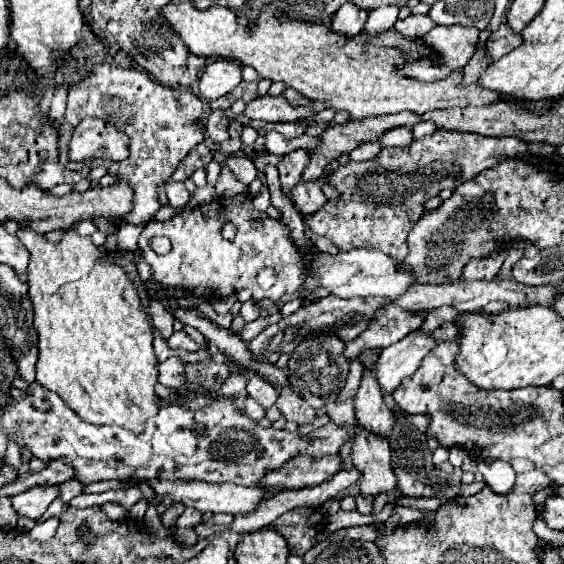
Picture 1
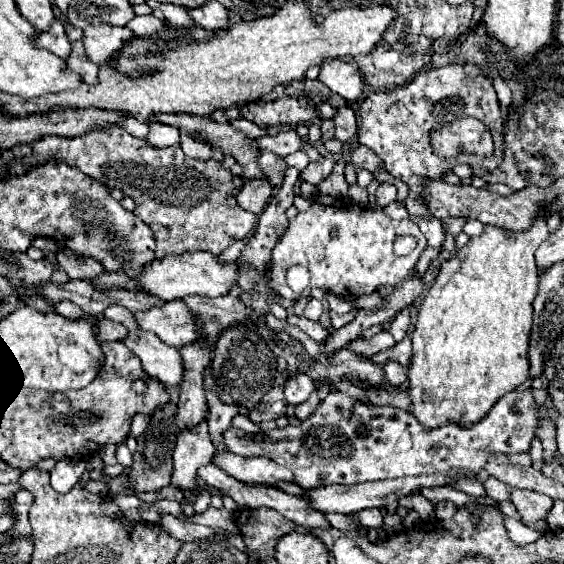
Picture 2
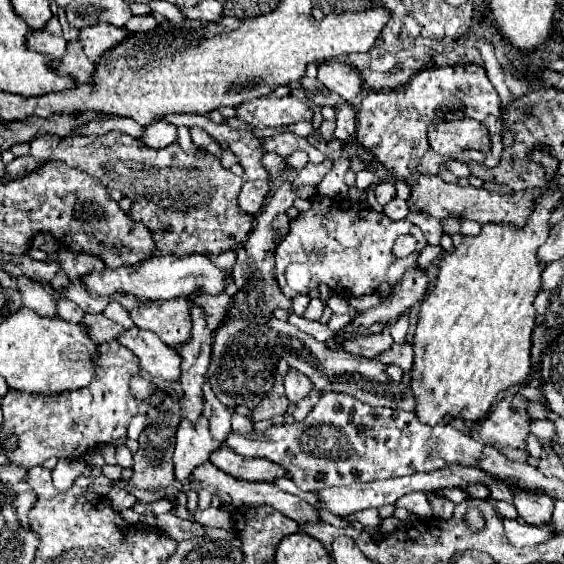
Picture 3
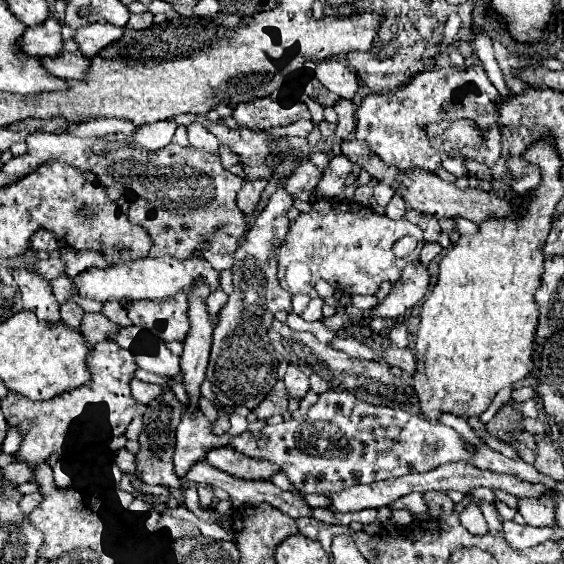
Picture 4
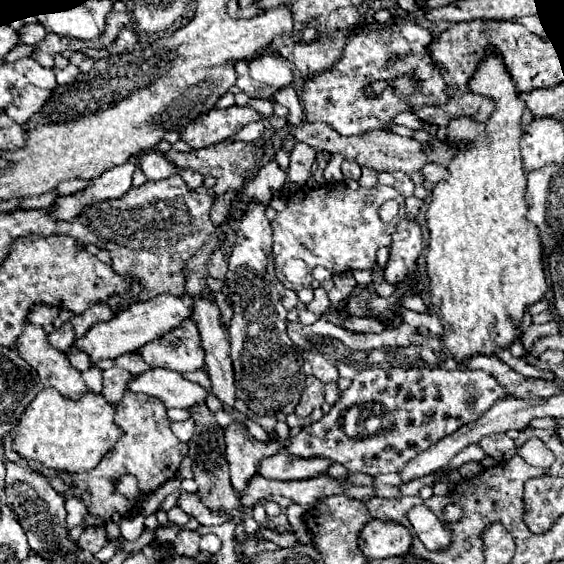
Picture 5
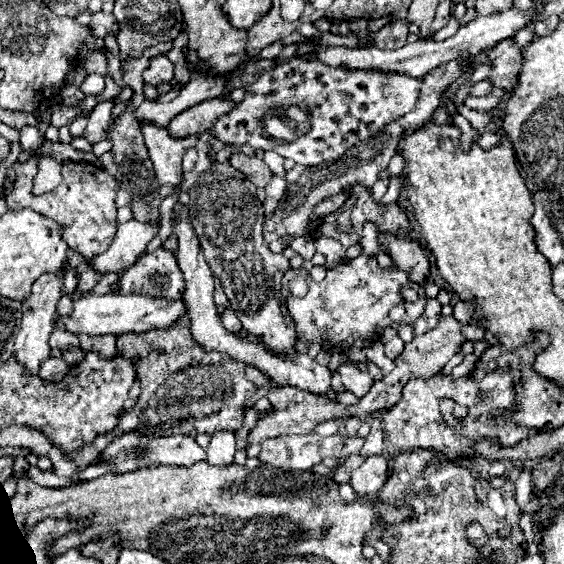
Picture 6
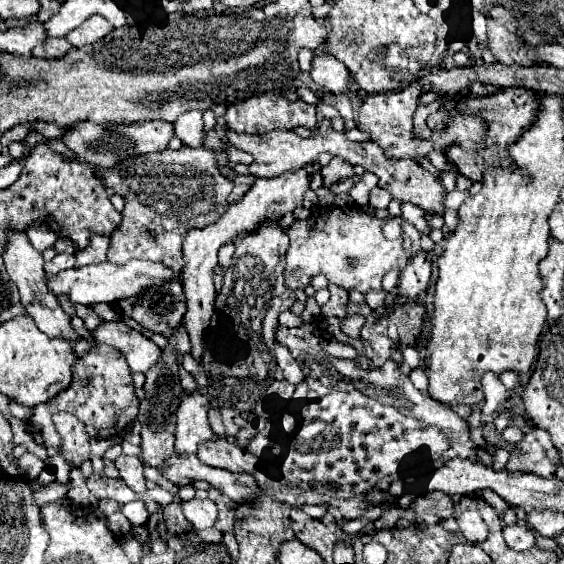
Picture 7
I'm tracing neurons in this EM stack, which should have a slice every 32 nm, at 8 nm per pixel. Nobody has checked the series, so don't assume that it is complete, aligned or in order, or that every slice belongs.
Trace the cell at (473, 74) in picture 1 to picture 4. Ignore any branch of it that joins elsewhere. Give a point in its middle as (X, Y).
(72, 64)

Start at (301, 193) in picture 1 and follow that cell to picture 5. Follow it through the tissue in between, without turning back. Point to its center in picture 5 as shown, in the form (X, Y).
(222, 212)

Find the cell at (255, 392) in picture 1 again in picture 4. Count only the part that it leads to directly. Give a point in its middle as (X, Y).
(298, 385)

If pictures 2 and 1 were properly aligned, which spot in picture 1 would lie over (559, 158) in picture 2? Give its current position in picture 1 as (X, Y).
(4, 158)

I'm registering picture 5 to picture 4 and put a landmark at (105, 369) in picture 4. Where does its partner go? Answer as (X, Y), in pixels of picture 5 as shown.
(140, 419)

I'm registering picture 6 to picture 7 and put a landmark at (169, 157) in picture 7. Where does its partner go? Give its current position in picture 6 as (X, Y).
(193, 426)

